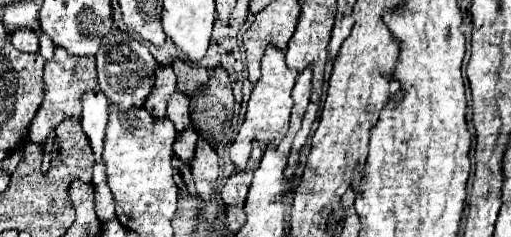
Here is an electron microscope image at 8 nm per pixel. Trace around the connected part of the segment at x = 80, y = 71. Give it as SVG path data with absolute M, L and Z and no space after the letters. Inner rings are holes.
M56 47L54 57L50 61L46 61L46 65L44 65L44 85L46 85L46 97L30 125L30 139L40 145L46 143L48 131L58 127L58 123L62 123L64 119L80 119L82 117L80 95L88 89L98 89L96 59L94 57L74 57L74 55L66 53L66 49Z

